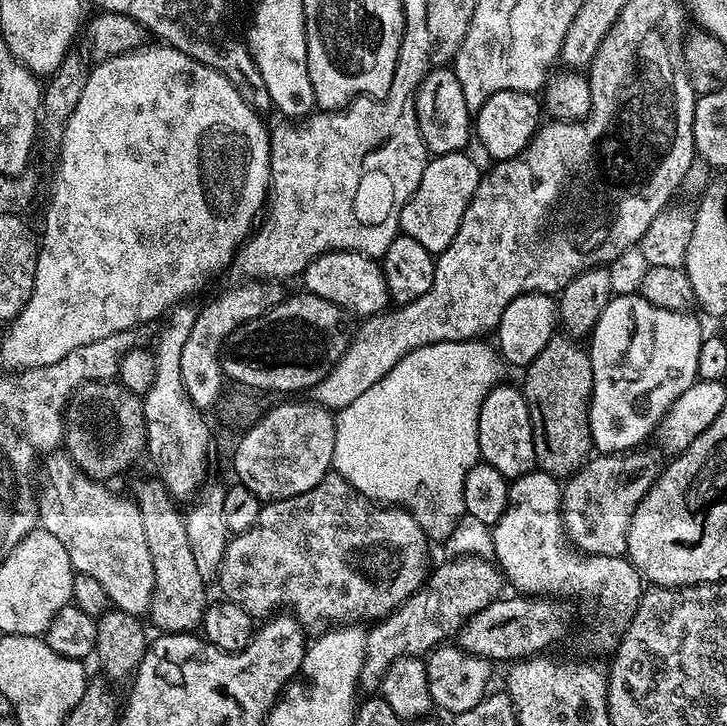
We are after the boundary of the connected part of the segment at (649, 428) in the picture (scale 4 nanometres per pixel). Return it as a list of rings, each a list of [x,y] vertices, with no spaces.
[[[639,294],[613,295],[611,302],[602,310],[602,318],[590,333],[592,357],[592,401],[590,402],[590,434],[592,447],[600,454],[619,454],[636,450],[648,435],[660,427],[660,420],[670,406],[698,377],[698,346],[702,339],[697,317],[684,312],[662,310],[646,302]]]

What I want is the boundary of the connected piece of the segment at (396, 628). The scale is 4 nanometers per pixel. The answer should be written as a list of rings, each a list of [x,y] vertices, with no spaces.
[[[326,478],[314,486],[314,490],[306,490],[306,494],[265,503],[254,526],[245,532],[235,533],[228,541],[218,573],[218,585],[224,591],[221,592],[223,599],[242,606],[254,618],[267,617],[273,610],[283,609],[280,607],[285,604],[288,607],[285,609],[291,610],[305,629],[313,628],[313,633],[319,634],[329,626],[356,618],[352,616],[376,620],[394,611],[407,596],[413,595],[405,602],[404,608],[386,617],[381,624],[367,629],[360,682],[365,689],[379,689],[381,678],[399,656],[423,657],[432,649],[451,641],[448,639],[451,636],[453,639],[471,616],[501,599],[506,589],[506,577],[491,559],[460,558],[434,569],[428,585],[421,592],[416,592],[424,580],[426,532],[408,512],[411,511],[398,506],[377,506],[352,491],[347,482],[339,478]]]

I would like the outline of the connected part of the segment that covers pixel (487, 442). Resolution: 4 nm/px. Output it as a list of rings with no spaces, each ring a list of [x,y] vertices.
[[[497,383],[482,402],[482,410],[478,414],[478,446],[483,463],[494,466],[498,474],[515,478],[536,468],[534,434],[523,391],[519,387],[511,388],[504,383]]]

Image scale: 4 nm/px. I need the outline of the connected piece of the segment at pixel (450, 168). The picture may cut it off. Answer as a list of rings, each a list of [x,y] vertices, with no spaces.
[[[463,151],[432,156],[422,170],[422,178],[414,194],[406,202],[406,206],[402,206],[400,232],[414,238],[414,242],[426,246],[426,250],[433,254],[446,251],[450,242],[454,242],[454,234],[458,234],[462,214],[466,214],[466,206],[470,206],[474,190],[478,190],[480,185],[482,168],[468,155],[467,151]]]

